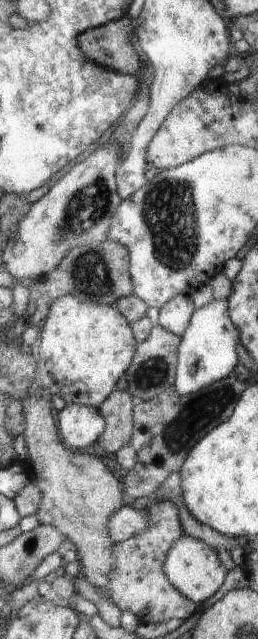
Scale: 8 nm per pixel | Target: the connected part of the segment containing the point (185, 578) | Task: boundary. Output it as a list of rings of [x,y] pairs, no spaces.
[[[186,533],[178,538],[179,545],[175,545],[175,549],[170,549],[171,557],[166,557],[166,576],[171,577],[171,581],[175,581],[175,585],[179,585],[179,589],[183,589],[183,593],[187,593],[187,598],[191,601],[196,604],[203,603],[223,585],[227,569],[221,565],[215,549],[204,541],[188,536]]]

